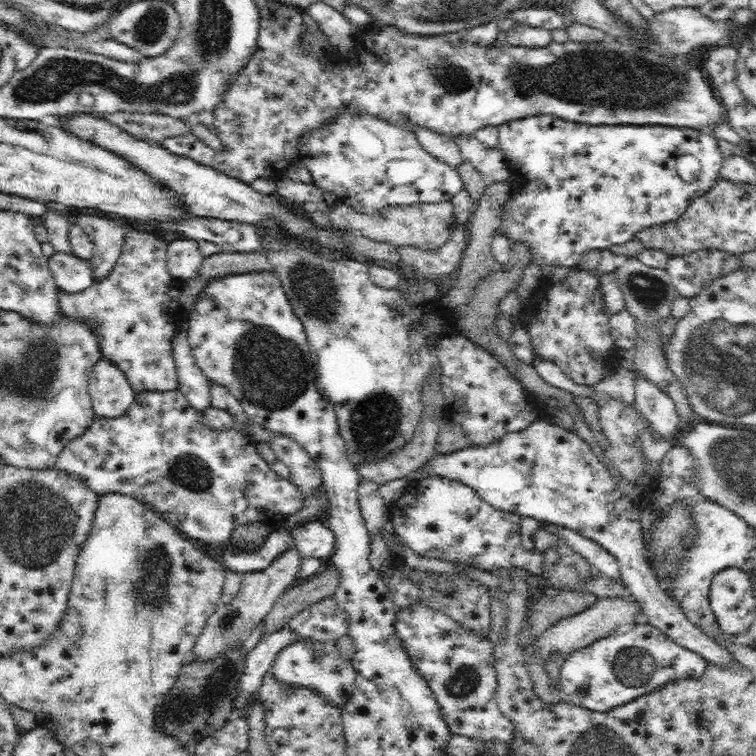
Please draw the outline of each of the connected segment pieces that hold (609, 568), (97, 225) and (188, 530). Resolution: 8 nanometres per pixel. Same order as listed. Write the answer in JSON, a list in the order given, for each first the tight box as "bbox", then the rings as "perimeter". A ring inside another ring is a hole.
[{"bbox":[557,525,620,583],"perimeter":[[[557,525],[560,536],[576,552],[579,552],[594,569],[600,572],[601,576],[611,583],[620,582],[620,571],[617,558],[600,544],[580,533]]]},{"bbox":[75,210,126,281],"perimeter":[[[85,210],[75,213],[78,215],[76,224],[83,228],[94,243],[88,263],[94,271],[94,281],[100,281],[113,272],[124,244],[126,230],[116,220],[108,220],[108,215]]]},{"bbox":[55,388,304,547],"perimeter":[[[179,388],[164,392],[142,391],[135,396],[135,400],[131,404],[128,414],[118,416],[118,418],[104,419],[97,417],[82,436],[71,440],[62,449],[62,452],[59,452],[55,467],[64,473],[76,475],[78,479],[82,479],[82,483],[86,483],[86,487],[97,492],[99,495],[120,492],[126,496],[133,496],[136,500],[142,501],[160,514],[166,522],[169,522],[180,533],[183,533],[184,536],[188,535],[190,538],[195,538],[196,540],[204,540],[206,544],[216,544],[216,546],[224,547],[224,544],[228,544],[228,540],[230,540],[231,534],[238,524],[252,524],[254,522],[267,523],[272,514],[280,512],[280,514],[288,516],[289,514],[298,512],[298,510],[302,510],[302,506],[304,506],[304,496],[299,491],[299,488],[295,484],[292,484],[288,478],[285,479],[278,476],[271,467],[271,464],[264,461],[257,453],[255,445],[255,442],[250,442],[248,435],[244,435],[242,431],[238,431],[234,426],[218,431],[206,425],[206,421],[203,420],[201,413],[195,410]]]}]

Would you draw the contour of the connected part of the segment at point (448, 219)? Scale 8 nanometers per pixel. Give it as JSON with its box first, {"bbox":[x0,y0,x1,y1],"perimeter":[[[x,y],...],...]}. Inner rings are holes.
{"bbox":[329,202,456,250],"perimeter":[[[345,202],[335,203],[329,216],[333,229],[346,230],[351,229],[353,233],[377,240],[378,242],[387,242],[401,248],[404,246],[413,246],[420,250],[436,250],[444,246],[444,243],[450,238],[451,230],[454,230],[456,218],[454,208],[451,202],[440,202],[434,204],[416,204],[414,206],[398,206],[388,208],[382,216],[378,214],[364,214],[363,212],[354,212]]]}

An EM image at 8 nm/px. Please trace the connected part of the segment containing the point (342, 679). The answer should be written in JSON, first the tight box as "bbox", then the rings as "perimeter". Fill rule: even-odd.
{"bbox":[270,638,356,709],"perimeter":[[[312,638],[296,640],[276,656],[270,670],[282,686],[289,686],[291,690],[296,686],[309,688],[322,695],[326,701],[330,701],[330,705],[336,705],[340,709],[344,708],[345,702],[355,688],[356,672],[353,663],[340,656],[337,642],[334,640],[328,642],[315,642]]]}

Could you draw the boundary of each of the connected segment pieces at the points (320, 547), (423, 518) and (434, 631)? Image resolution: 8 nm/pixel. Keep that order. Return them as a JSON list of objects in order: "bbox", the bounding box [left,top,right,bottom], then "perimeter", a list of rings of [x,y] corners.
[{"bbox":[292,521,335,558],"perimeter":[[[325,521],[307,522],[292,532],[295,548],[301,558],[330,558],[335,550],[335,536]]]},{"bbox":[388,475,542,575],"perimeter":[[[432,475],[414,480],[408,483],[400,498],[388,507],[394,534],[420,556],[452,561],[493,573],[524,567],[530,574],[542,575],[542,553],[522,547],[522,516],[494,508],[460,481]]]},{"bbox":[394,604,515,743],"perimeter":[[[425,604],[400,608],[394,624],[395,636],[408,652],[414,670],[426,678],[440,705],[442,719],[451,734],[464,735],[490,743],[509,742],[515,726],[499,709],[494,666],[494,646],[487,637],[474,635],[456,620]]]}]

